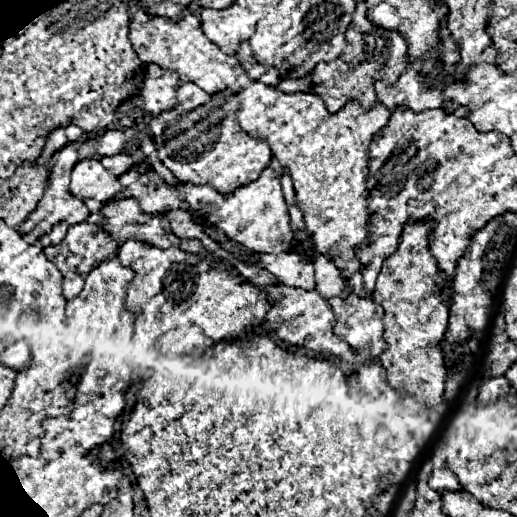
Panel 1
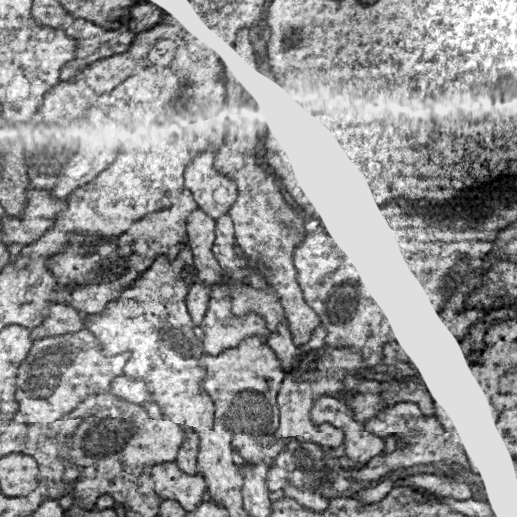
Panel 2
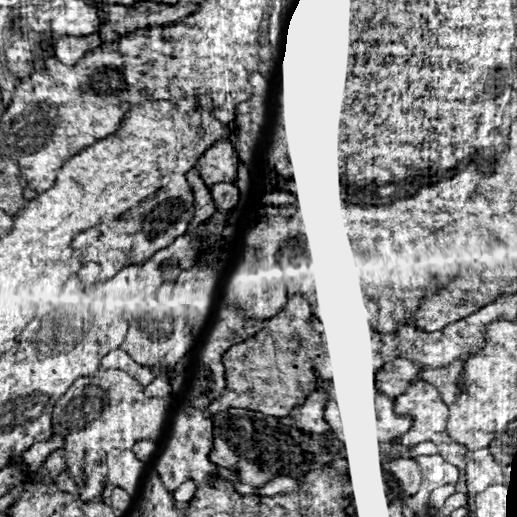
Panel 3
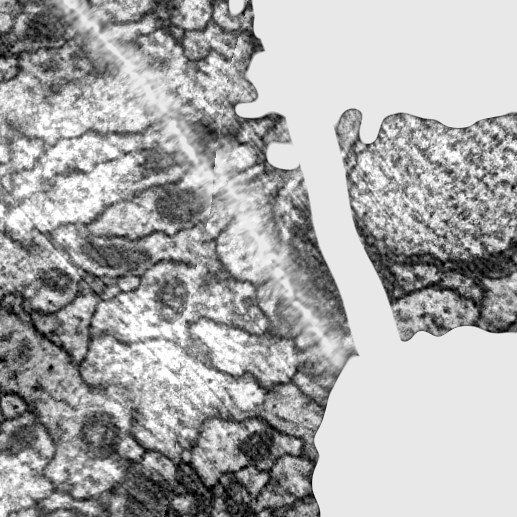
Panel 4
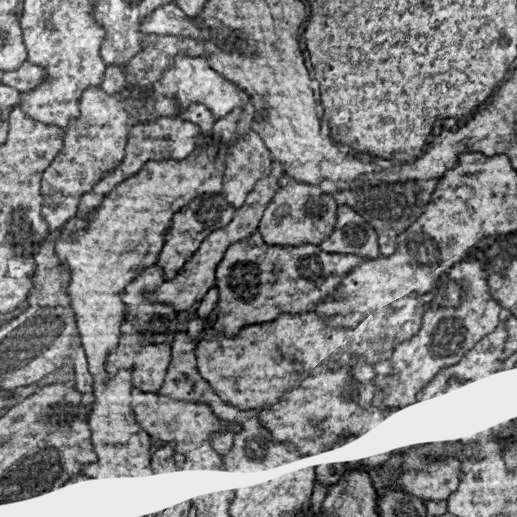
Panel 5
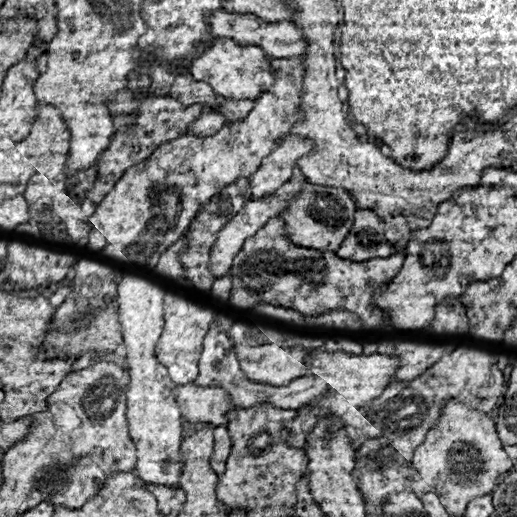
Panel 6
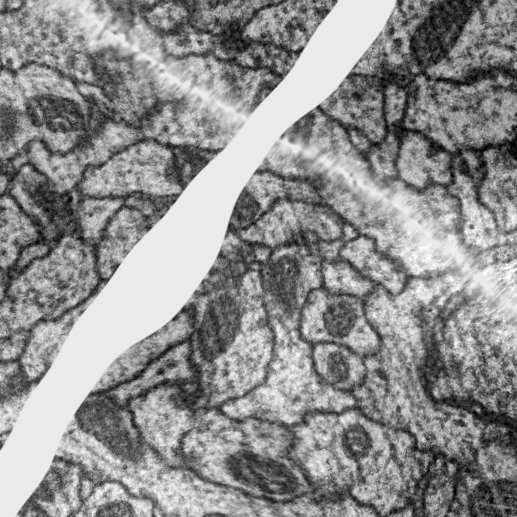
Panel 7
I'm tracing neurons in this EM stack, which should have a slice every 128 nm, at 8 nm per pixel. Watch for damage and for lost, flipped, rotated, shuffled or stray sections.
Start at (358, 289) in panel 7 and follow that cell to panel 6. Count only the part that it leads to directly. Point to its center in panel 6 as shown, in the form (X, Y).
(247, 223)

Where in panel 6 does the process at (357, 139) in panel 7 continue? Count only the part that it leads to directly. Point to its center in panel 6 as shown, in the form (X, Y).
(208, 123)

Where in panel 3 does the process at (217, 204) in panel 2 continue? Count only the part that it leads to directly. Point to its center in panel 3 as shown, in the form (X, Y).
(219, 165)

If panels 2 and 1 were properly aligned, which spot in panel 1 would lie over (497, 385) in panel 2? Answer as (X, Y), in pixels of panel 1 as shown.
(19, 276)

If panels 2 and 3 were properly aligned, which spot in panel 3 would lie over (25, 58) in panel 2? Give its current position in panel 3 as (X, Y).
(24, 27)

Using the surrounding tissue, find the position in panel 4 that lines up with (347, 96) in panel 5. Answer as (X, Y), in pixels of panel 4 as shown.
(385, 161)

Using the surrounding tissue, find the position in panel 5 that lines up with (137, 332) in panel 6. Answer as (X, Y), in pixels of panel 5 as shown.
(96, 349)

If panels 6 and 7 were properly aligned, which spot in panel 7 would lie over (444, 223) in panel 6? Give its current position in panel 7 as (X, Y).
(380, 437)

